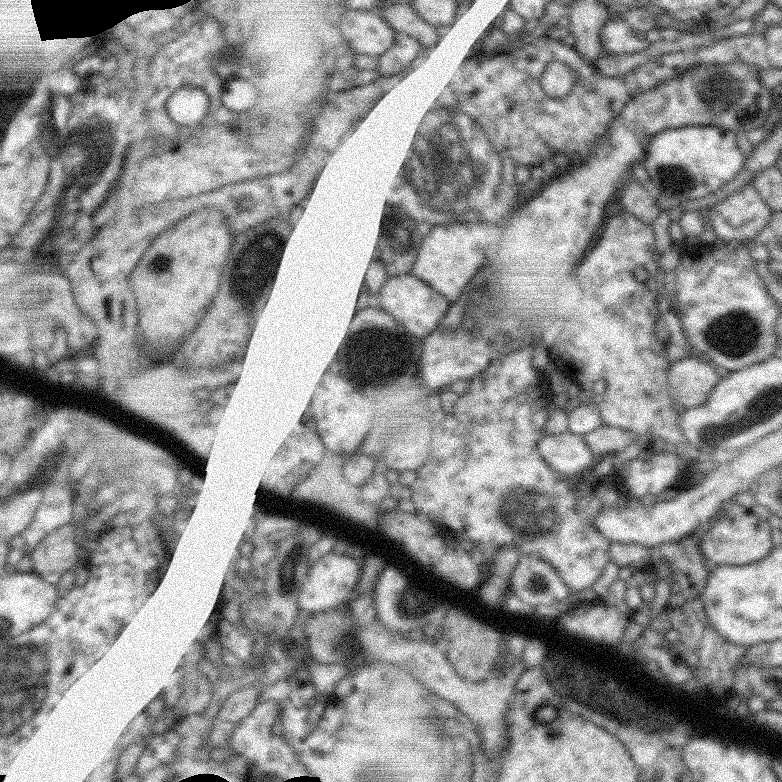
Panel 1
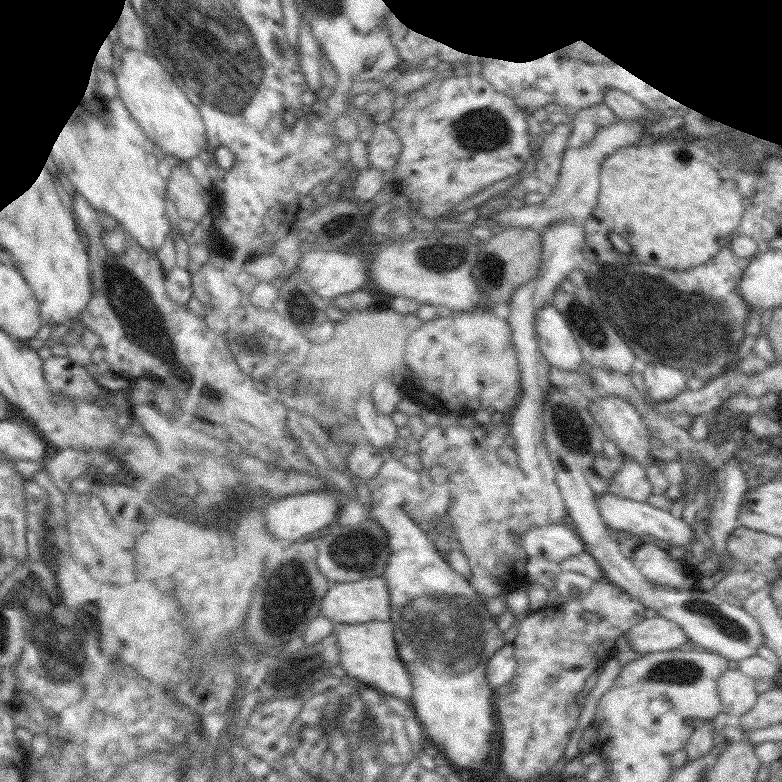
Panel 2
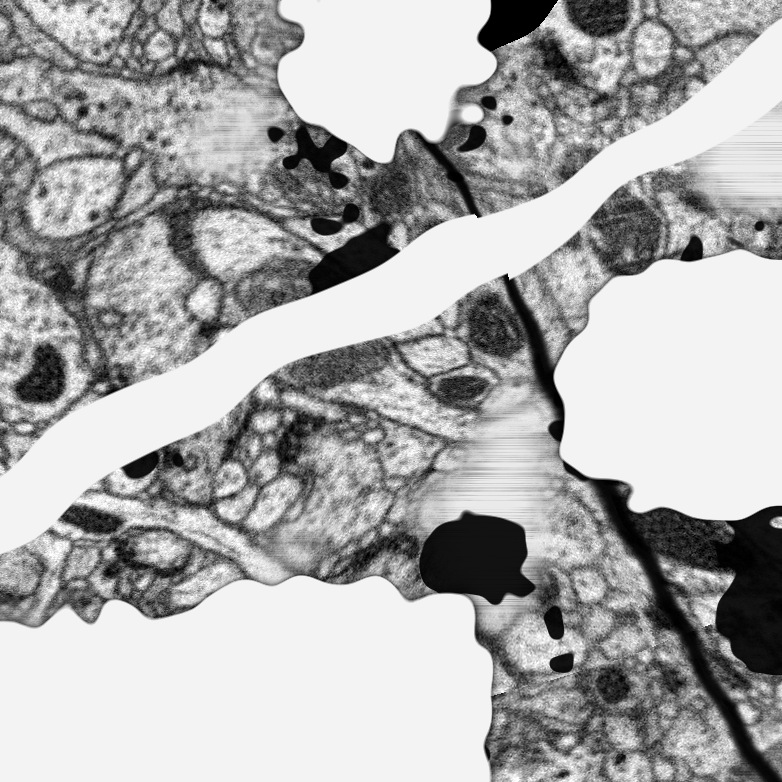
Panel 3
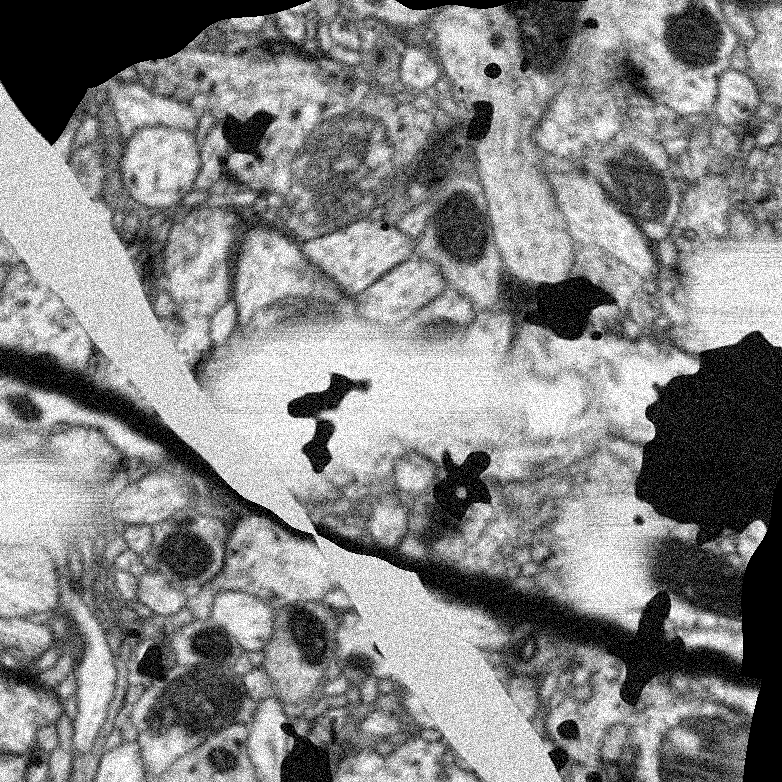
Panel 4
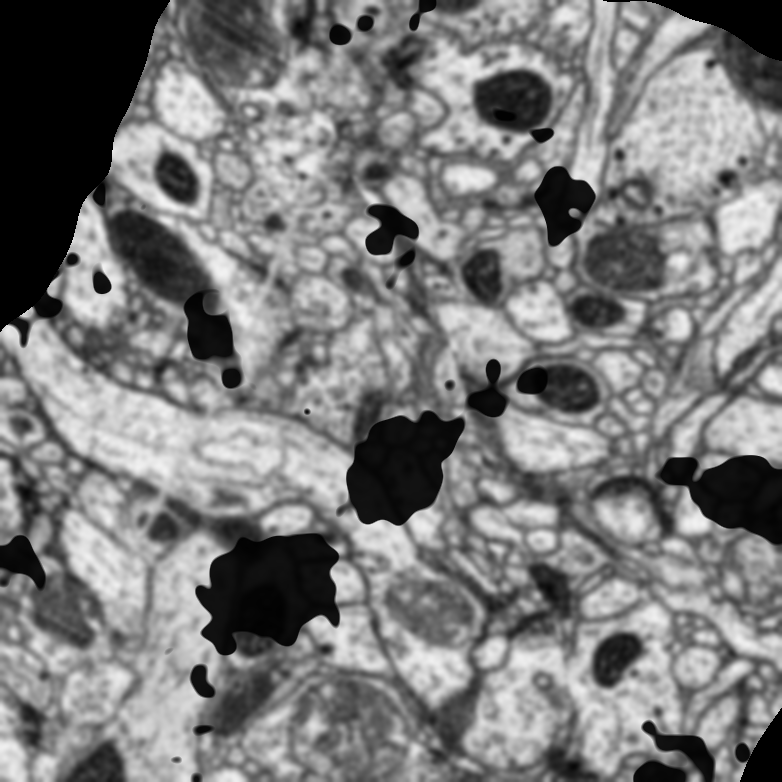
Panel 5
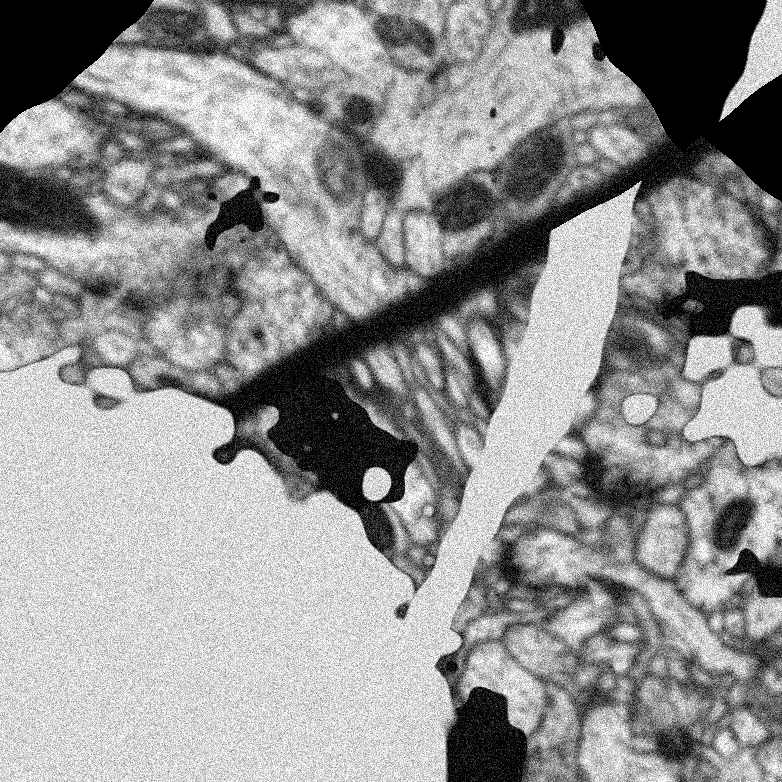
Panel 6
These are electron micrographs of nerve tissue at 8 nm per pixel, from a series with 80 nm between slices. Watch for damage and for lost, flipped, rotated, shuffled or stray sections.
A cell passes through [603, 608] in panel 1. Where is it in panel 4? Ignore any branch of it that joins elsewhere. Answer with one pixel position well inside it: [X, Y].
[160, 596]

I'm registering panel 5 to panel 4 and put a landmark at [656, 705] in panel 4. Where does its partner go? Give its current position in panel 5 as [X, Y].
[275, 110]

